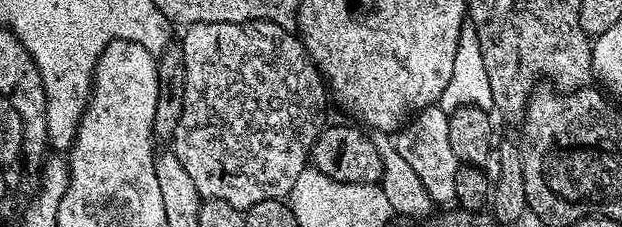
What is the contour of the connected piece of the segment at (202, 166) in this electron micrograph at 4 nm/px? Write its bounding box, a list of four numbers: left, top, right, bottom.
[173,21,329,211]

